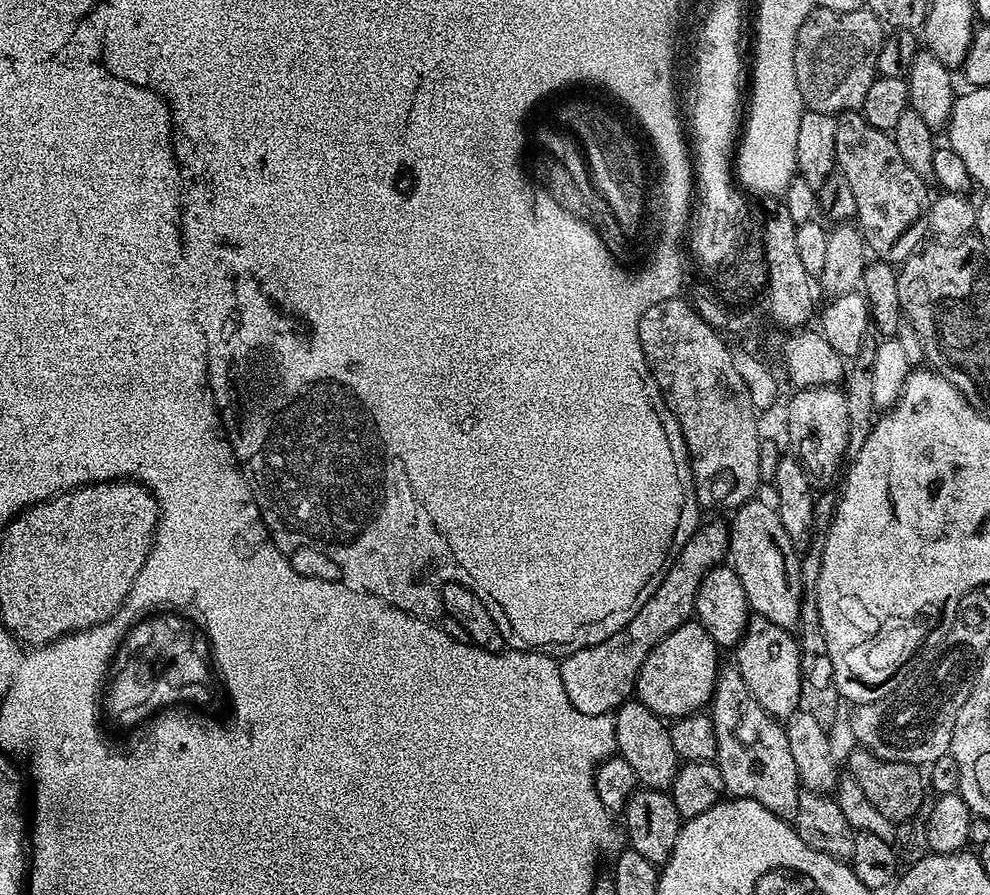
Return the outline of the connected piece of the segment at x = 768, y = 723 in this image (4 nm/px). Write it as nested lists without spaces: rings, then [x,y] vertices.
[[[734,666],[721,667],[716,674],[710,715],[714,722],[714,734],[718,734],[714,762],[722,770],[725,793],[737,800],[758,802],[782,821],[795,821],[802,785],[790,754],[786,727],[758,706],[754,694],[750,694],[750,686],[746,686],[742,674]]]

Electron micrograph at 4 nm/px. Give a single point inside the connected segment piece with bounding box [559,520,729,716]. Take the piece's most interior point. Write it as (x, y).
(598, 679)

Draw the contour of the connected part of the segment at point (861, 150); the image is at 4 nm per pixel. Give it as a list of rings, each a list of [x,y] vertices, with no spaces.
[[[859,111],[839,113],[834,130],[834,154],[839,175],[849,184],[857,207],[855,223],[873,257],[891,257],[892,247],[926,212],[925,177],[914,174],[894,146],[891,135],[870,126]]]

